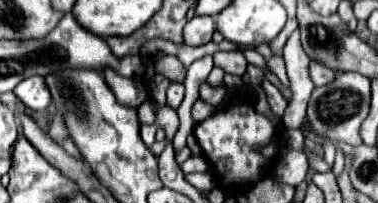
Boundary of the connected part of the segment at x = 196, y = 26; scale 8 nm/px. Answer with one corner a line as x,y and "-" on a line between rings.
195,16
183,28
183,42
187,46
201,46
211,40
215,32
215,24
211,16

